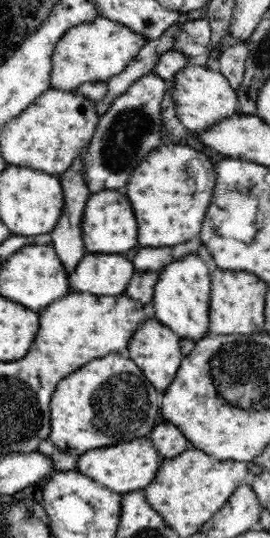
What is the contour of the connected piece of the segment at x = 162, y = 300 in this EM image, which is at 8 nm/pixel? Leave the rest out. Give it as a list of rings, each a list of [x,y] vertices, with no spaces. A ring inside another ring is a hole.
[[[197,252],[175,258],[159,271],[154,284],[153,299],[150,304],[152,315],[163,325],[170,327],[180,339],[197,342],[209,335],[209,304],[211,276],[207,265]]]

